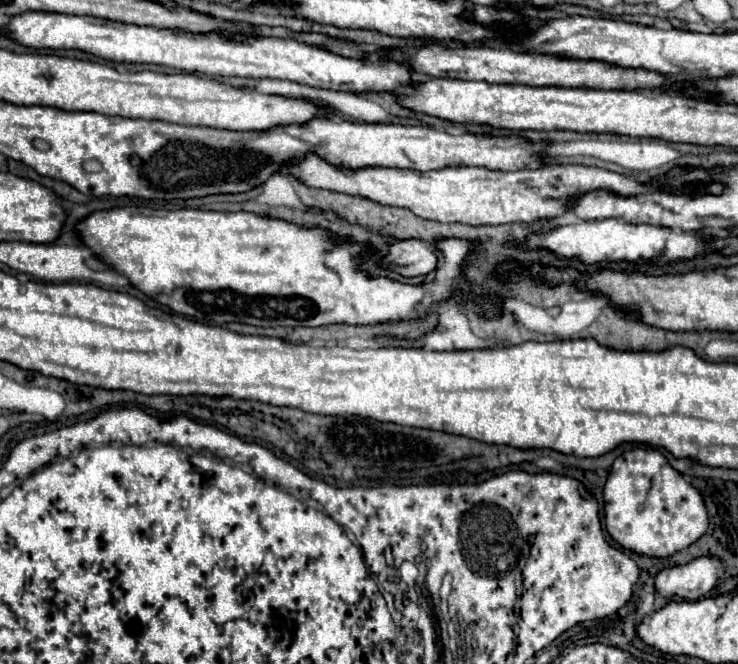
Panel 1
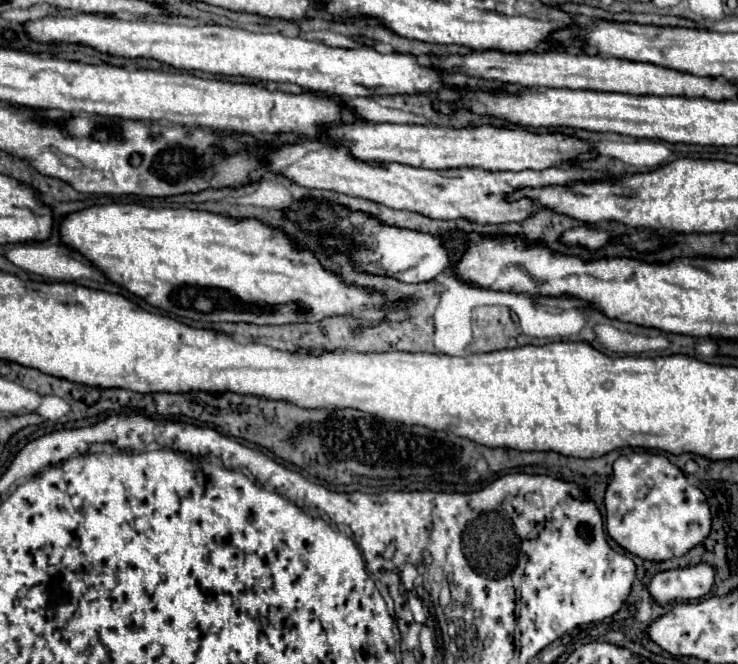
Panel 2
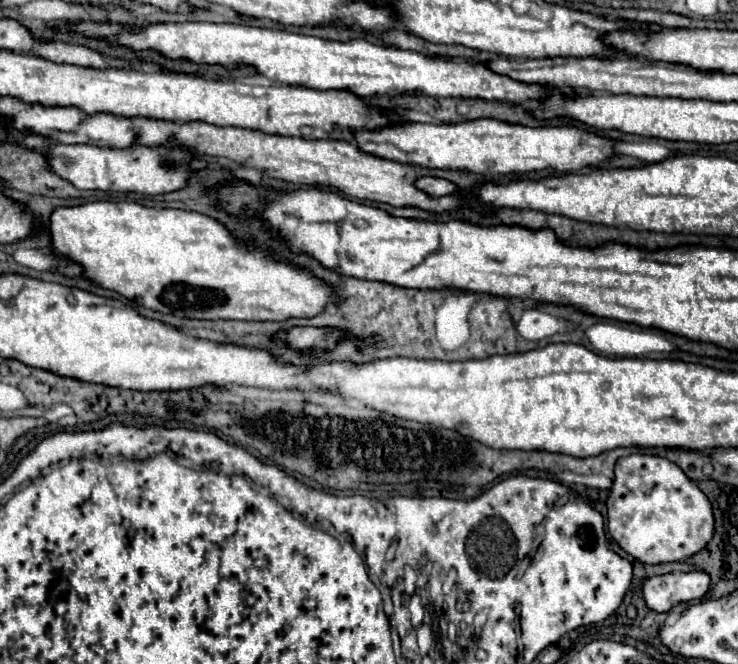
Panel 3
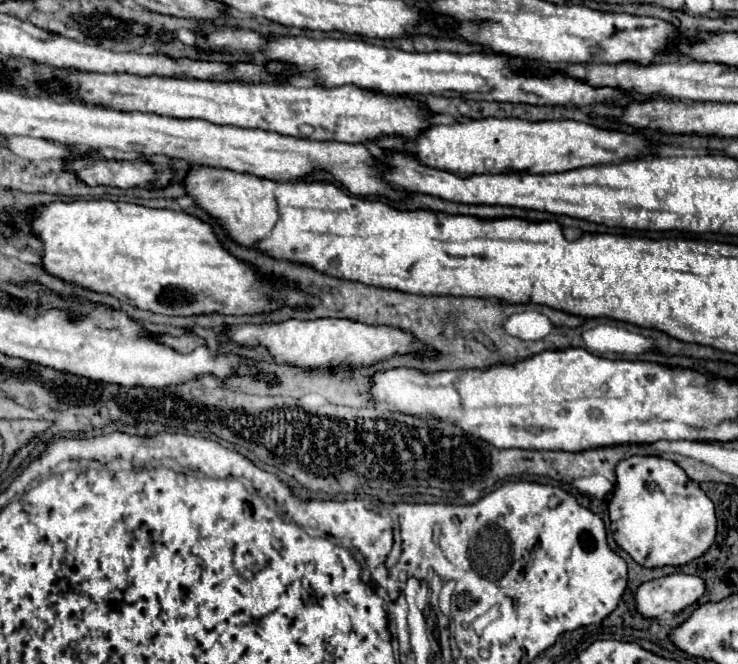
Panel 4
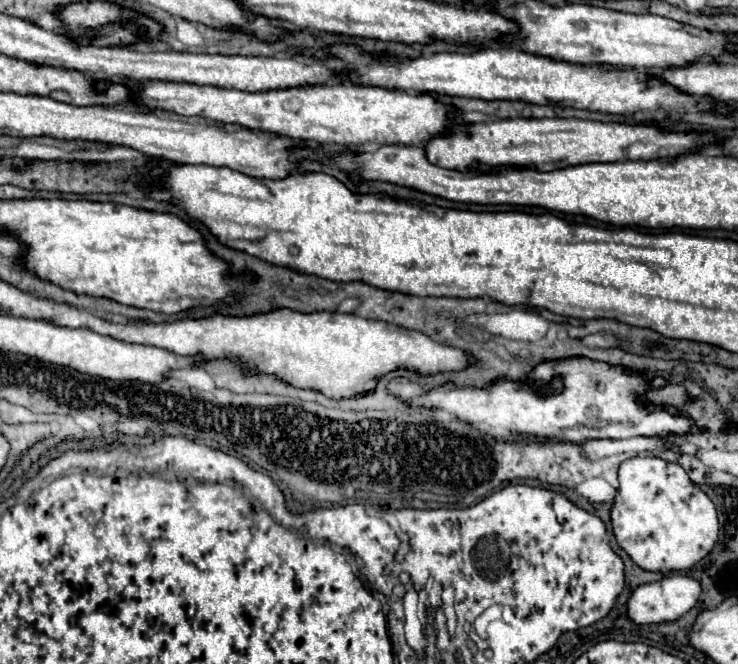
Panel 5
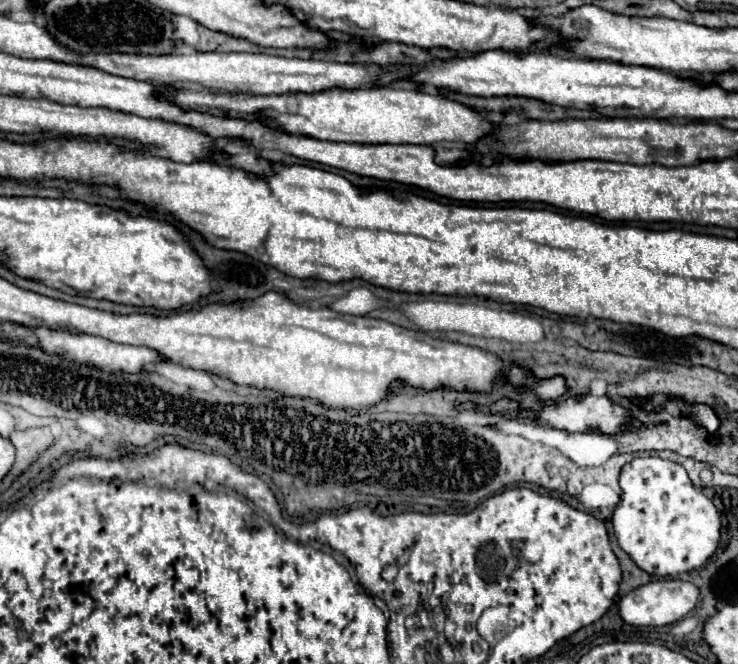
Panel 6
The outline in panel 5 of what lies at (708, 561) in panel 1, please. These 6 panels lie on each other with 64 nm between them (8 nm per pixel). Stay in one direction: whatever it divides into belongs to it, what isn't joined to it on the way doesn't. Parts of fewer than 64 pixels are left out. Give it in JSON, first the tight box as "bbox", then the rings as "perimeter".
{"bbox":[626,576,702,624],"perimeter":[[[666,576],[658,582],[650,582],[650,584],[642,584],[638,586],[632,596],[626,602],[626,614],[634,624],[662,624],[662,622],[672,622],[678,620],[680,616],[684,616],[690,608],[694,608],[694,604],[698,602],[702,588],[696,580],[688,578],[688,576]]]}

